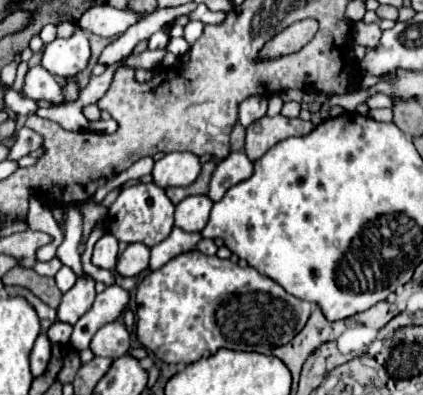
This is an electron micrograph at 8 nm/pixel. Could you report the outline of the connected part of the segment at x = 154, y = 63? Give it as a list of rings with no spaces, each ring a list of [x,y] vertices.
[[[166,47],[164,49],[156,49],[156,51],[144,51],[140,55],[130,55],[126,59],[126,65],[140,67],[140,69],[156,69],[156,67],[162,65],[164,55],[166,55]]]

